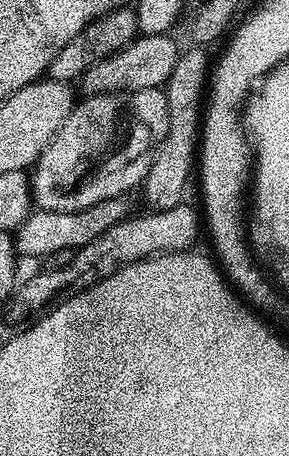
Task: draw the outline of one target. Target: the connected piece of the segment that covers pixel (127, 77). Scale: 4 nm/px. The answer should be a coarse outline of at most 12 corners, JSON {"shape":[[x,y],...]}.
{"shape":[[168,35],[137,36],[93,63],[81,94],[163,87],[181,54]]}

